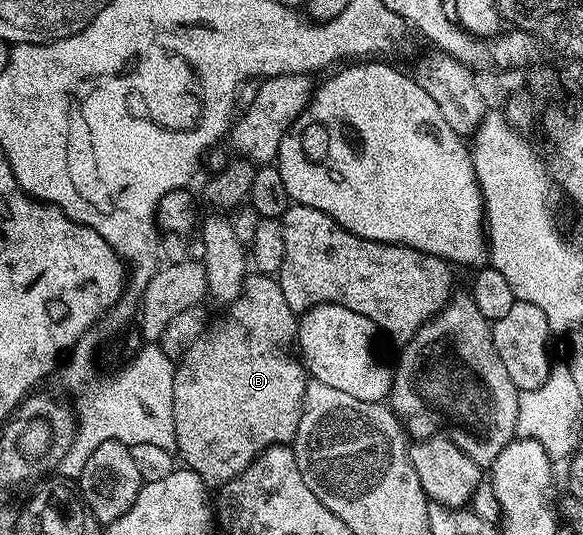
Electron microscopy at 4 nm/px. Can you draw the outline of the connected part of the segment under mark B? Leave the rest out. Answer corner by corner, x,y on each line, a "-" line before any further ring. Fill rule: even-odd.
259,273
249,274
244,280
244,290
233,303
227,304
225,311
228,312
216,324
213,322
200,336
200,339
194,341
194,345
190,345
190,349
186,349
184,356
176,363
176,376
174,377
175,454
187,470
198,473
198,477
202,477
204,484
212,489
219,489
231,479
237,479
260,456
261,451
265,451
268,447
288,445
295,440
300,418
304,412
304,394
310,382
310,376
304,370
303,362
294,354
298,326
297,312
292,311
290,305
286,305
286,297
282,297
280,284
273,276

